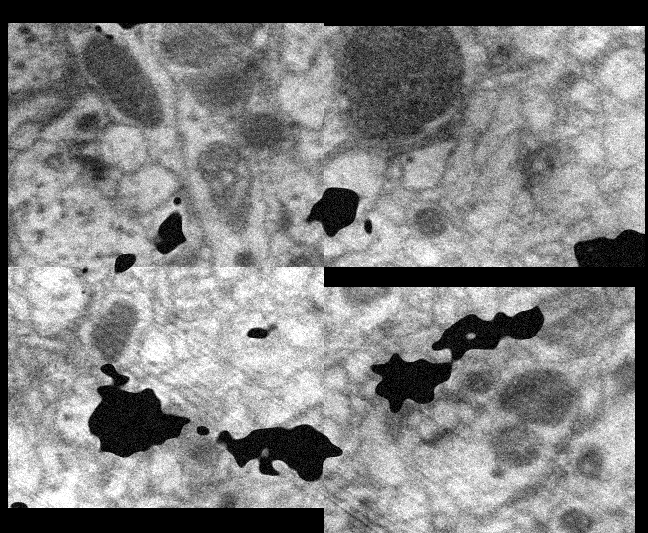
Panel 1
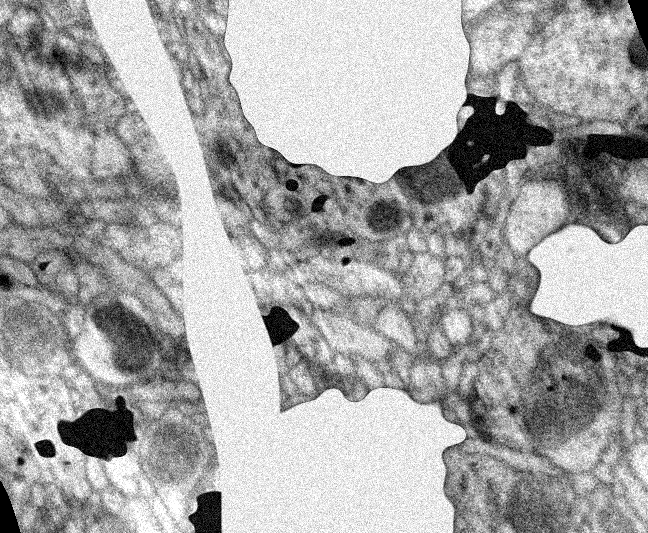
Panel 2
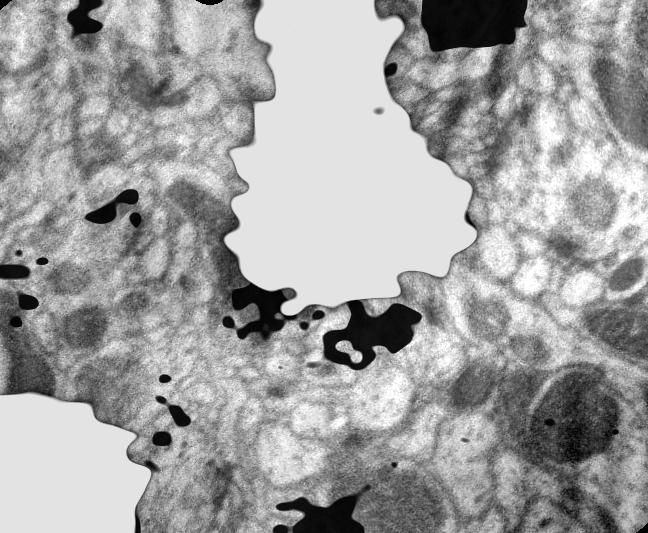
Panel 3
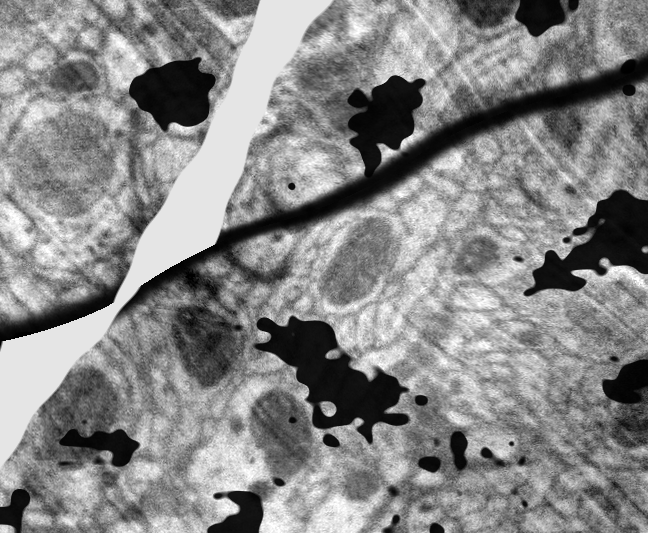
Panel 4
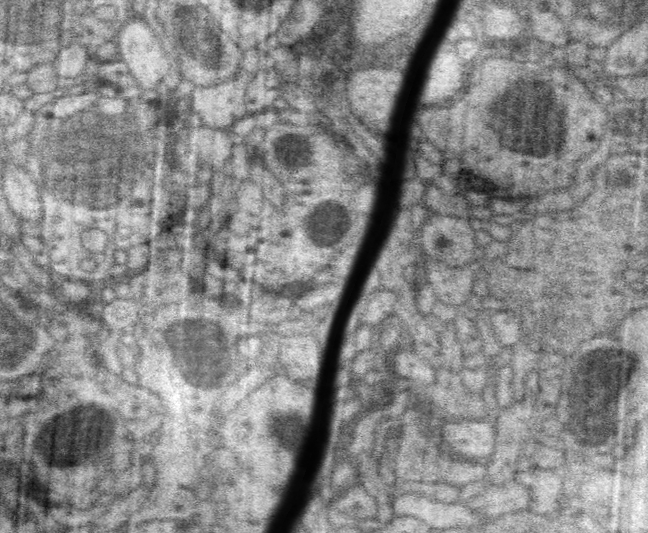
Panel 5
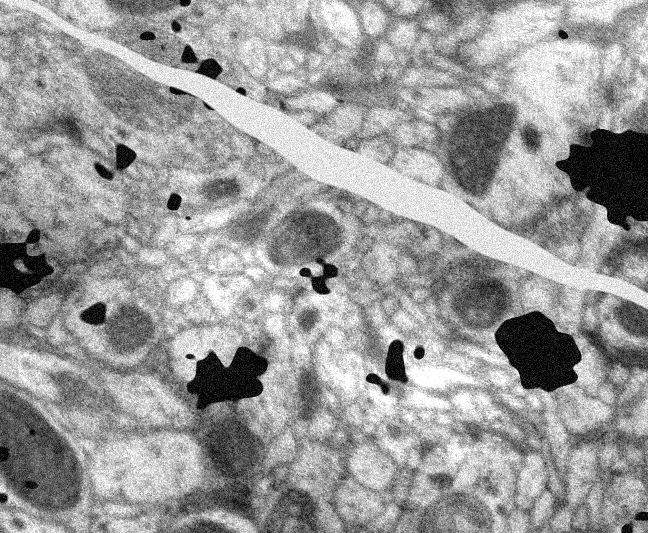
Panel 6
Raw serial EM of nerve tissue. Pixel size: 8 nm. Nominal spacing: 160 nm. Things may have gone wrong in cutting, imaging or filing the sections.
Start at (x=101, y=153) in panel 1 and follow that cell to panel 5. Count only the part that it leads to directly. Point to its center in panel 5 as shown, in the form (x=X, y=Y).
(x=141, y=51)

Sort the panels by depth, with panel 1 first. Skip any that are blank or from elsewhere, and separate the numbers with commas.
1, 3, 6, 4, 5, 2

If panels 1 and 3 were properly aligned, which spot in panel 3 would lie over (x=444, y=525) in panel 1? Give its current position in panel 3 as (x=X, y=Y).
(x=70, y=167)

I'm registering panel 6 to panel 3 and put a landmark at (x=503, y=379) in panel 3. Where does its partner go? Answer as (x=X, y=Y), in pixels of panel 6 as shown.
(x=258, y=489)

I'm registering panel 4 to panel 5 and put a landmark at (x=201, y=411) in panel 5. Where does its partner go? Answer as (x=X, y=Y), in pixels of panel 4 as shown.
(x=203, y=403)

